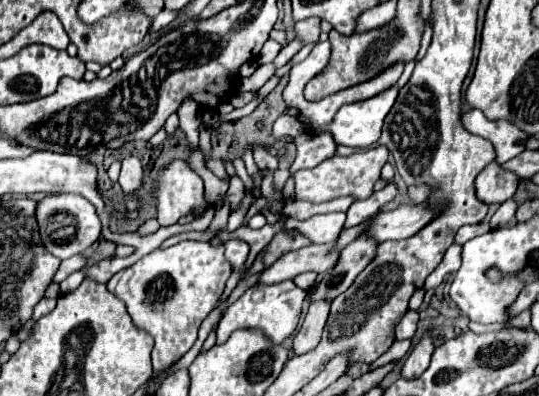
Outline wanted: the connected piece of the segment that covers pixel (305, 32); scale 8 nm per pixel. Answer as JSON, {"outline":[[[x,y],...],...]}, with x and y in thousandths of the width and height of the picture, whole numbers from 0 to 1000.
{"outline":[[[573,43],[573,48],[566,48],[566,53],[551,53],[551,58],[547,58],[547,93],[558,98],[562,114],[570,114],[570,109],[588,109],[588,104],[592,104],[592,83],[596,83],[592,53],[596,53],[596,48],[588,48],[588,43]]]}

